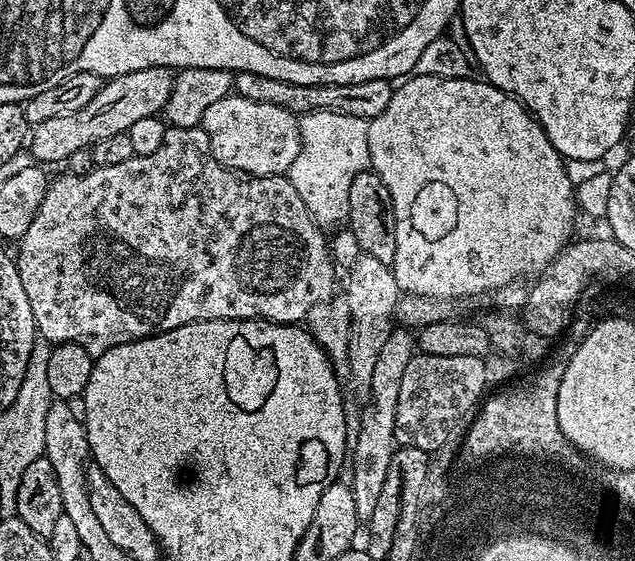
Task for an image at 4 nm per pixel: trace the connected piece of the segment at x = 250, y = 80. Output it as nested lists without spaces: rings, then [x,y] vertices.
[[[235,73],[233,89],[238,96],[253,99],[253,103],[273,103],[273,107],[285,107],[285,111],[296,115],[313,111],[333,111],[337,115],[353,115],[370,119],[385,111],[393,92],[393,85],[391,81],[385,79],[369,79],[365,83],[345,83],[344,85],[302,85],[285,83],[285,79],[269,79],[269,75]]]

